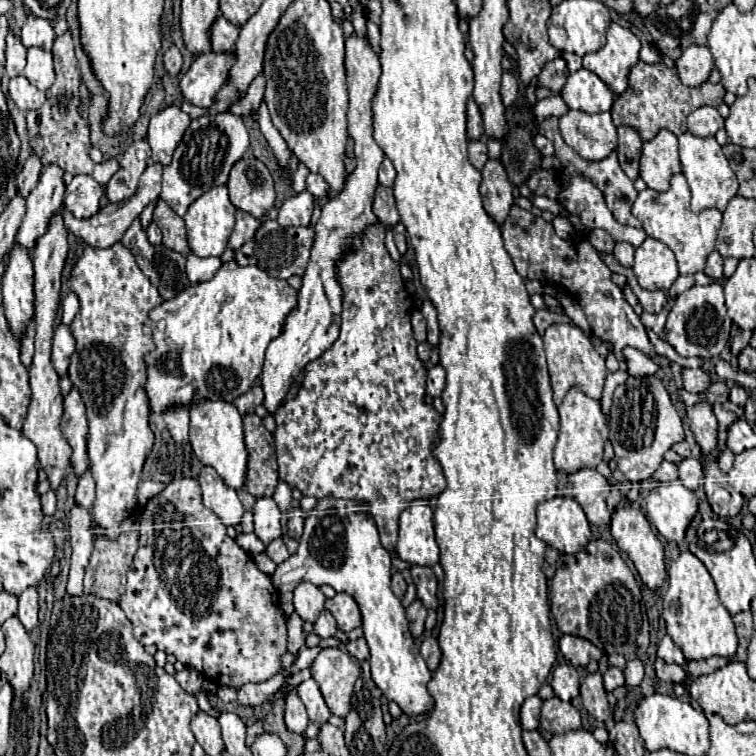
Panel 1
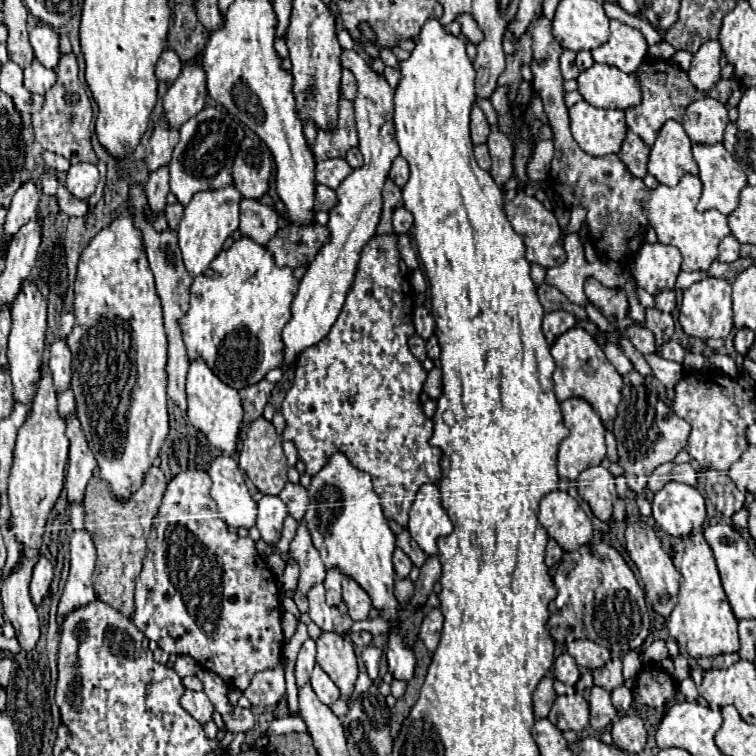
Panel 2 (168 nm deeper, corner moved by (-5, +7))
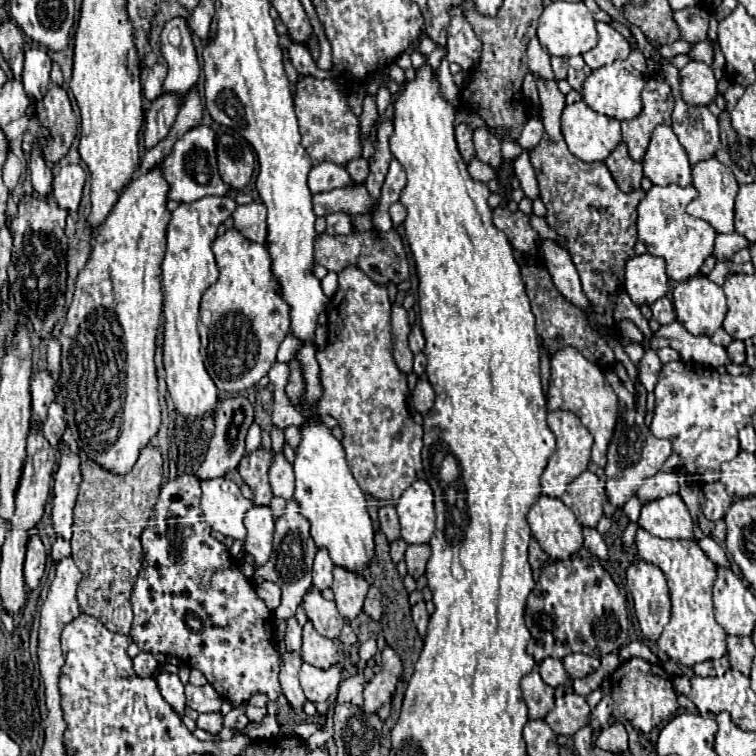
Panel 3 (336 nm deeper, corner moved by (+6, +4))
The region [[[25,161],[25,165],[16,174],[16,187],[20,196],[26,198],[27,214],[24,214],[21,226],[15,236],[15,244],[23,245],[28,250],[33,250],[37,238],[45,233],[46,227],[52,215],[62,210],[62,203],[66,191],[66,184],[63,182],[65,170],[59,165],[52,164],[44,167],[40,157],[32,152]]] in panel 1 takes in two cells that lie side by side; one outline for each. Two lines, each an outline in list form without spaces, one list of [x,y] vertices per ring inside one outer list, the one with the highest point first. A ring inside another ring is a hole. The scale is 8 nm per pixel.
[[[32,152],[25,161],[25,165],[16,174],[16,187],[20,196],[27,198],[30,191],[32,191],[40,179],[41,172],[43,172],[44,165],[40,161],[40,157]]]
[[[52,164],[43,168],[38,185],[30,191],[26,198],[27,214],[24,214],[21,226],[15,236],[15,244],[33,250],[37,238],[45,233],[52,215],[62,210],[66,191],[63,182],[65,170]]]

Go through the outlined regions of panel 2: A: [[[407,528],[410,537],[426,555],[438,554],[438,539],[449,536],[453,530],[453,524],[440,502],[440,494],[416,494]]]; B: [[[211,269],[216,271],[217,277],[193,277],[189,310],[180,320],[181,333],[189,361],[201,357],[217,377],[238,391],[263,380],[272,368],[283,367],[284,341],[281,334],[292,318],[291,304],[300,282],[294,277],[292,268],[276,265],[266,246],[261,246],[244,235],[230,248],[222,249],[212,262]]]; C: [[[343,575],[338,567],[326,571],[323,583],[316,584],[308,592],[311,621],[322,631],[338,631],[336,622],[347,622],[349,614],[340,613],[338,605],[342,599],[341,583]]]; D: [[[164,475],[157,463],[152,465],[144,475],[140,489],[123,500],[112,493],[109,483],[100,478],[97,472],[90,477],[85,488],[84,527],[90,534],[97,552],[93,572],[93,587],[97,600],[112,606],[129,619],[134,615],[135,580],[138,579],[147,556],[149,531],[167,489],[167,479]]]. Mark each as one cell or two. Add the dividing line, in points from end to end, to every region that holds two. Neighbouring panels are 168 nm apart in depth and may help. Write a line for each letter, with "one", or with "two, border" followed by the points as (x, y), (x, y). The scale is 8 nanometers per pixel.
A: one
B: one
C: two, border (323, 583), (325, 600), (330, 605), (337, 607)
D: one

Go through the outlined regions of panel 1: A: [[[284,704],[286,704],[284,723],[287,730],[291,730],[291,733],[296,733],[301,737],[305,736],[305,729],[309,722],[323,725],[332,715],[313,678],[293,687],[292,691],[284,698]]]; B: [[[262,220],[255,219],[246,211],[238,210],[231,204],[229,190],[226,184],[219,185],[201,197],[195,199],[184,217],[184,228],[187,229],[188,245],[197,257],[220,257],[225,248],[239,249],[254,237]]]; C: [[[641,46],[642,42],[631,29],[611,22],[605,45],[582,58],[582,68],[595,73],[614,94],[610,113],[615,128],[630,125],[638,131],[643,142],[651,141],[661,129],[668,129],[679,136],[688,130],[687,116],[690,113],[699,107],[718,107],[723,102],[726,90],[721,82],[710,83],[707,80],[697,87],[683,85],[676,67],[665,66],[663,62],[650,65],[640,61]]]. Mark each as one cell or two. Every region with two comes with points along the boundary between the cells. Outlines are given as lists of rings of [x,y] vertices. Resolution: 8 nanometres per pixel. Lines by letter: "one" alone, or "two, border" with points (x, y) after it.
A: two, border (295, 687), (295, 692), (302, 702), (307, 718), (310, 721)
B: two, border (238, 210), (233, 215), (234, 224), (226, 242), (227, 246)
C: two, border (639, 60), (630, 69), (626, 88), (620, 95), (614, 98)

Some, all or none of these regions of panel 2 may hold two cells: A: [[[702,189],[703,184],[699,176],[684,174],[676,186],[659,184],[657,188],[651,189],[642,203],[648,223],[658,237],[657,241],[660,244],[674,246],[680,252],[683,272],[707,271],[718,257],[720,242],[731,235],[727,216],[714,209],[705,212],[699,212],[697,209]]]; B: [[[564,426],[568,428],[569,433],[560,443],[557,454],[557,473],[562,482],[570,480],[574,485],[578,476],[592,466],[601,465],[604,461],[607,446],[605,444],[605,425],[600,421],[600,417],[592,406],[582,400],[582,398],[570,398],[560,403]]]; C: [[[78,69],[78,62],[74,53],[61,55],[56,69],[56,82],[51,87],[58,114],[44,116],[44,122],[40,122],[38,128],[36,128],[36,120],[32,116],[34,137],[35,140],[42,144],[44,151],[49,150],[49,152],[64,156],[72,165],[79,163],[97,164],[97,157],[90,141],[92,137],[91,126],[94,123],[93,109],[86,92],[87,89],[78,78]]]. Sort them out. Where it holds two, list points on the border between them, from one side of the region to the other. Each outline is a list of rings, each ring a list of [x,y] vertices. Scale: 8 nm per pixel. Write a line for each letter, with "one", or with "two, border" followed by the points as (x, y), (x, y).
A: one
B: one
C: one

